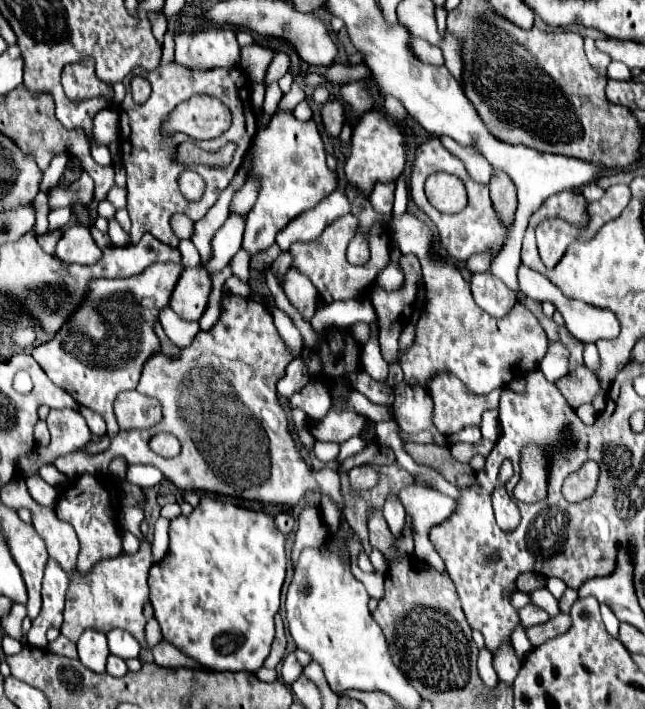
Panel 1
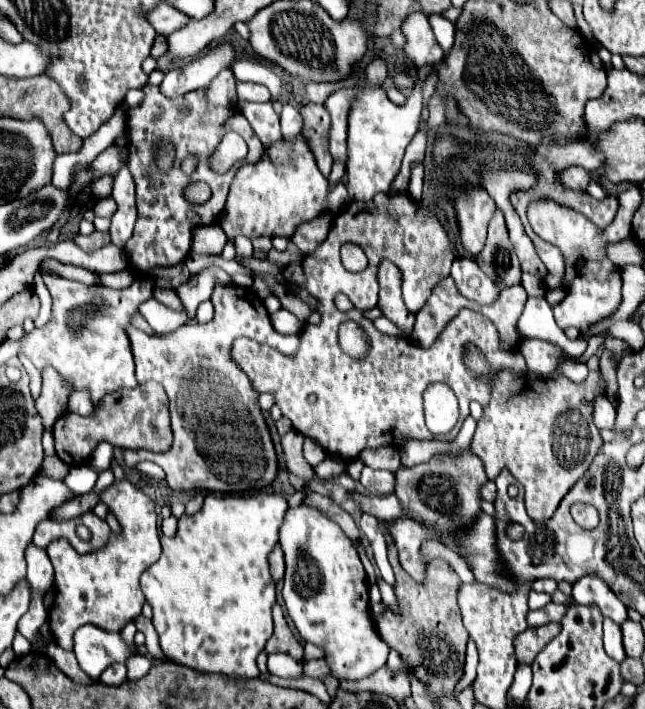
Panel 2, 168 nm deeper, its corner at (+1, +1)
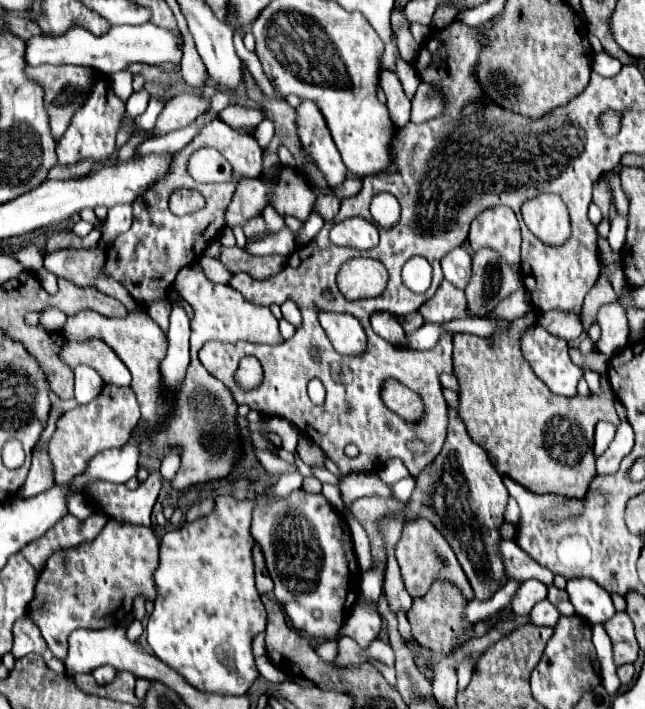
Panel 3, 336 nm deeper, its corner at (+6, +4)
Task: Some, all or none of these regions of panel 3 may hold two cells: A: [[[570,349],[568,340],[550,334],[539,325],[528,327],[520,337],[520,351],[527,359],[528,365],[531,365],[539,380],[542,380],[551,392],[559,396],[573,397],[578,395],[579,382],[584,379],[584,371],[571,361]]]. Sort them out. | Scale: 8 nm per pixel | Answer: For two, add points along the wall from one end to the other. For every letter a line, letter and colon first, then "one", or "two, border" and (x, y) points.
A: one

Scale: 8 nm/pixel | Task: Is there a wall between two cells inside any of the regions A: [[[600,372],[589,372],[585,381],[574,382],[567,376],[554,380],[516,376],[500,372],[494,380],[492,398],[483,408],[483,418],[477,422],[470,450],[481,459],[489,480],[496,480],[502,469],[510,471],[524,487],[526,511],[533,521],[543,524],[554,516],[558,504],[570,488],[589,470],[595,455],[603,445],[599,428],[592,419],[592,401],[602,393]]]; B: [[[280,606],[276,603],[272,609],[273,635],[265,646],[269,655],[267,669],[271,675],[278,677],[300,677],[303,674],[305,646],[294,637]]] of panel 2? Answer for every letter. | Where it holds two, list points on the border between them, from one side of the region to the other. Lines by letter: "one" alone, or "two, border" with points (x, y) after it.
A: one
B: two, border (269, 655), (285, 653), (293, 658), (302, 660)

